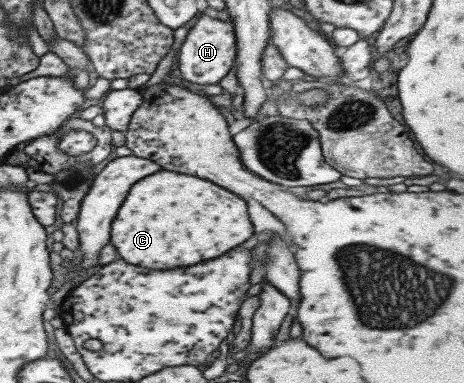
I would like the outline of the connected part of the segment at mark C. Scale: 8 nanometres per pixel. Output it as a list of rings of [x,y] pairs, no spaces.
[[[158,171],[132,185],[112,221],[110,243],[132,265],[170,269],[214,259],[248,241],[252,229],[244,199],[200,177]]]

